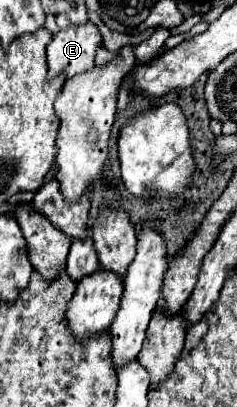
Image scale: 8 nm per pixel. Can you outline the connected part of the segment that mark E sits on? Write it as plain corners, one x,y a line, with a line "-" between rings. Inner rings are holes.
92,21
78,27
68,27
58,31
58,35
48,43
48,79
64,73
66,79
94,67
94,55
100,47
102,37

